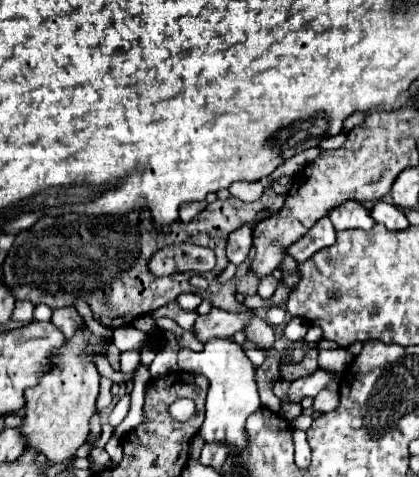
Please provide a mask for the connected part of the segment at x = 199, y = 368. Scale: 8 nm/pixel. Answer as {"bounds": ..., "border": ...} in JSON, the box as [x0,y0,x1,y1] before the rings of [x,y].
{"bounds":[178,338,260,456],"border":[[[214,338],[214,340],[208,340],[204,344],[202,352],[192,352],[188,348],[182,348],[178,352],[178,370],[196,370],[196,374],[202,374],[202,376],[206,376],[210,380],[210,392],[208,392],[208,400],[206,400],[206,420],[204,420],[204,426],[200,430],[200,436],[206,442],[226,440],[226,442],[238,446],[238,452],[234,456],[242,454],[242,450],[248,444],[248,438],[246,438],[246,432],[244,432],[246,418],[260,408],[260,398],[258,398],[258,388],[256,388],[256,376],[254,376],[256,366],[244,354],[242,346],[234,344],[232,338]]]}

